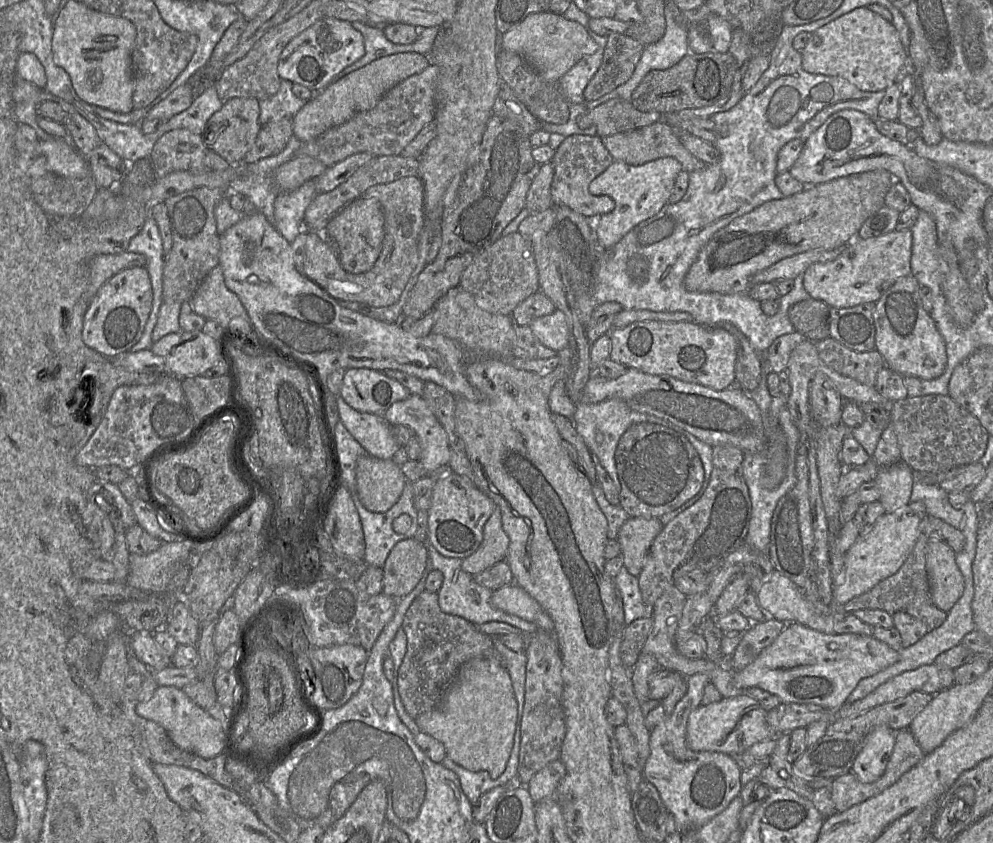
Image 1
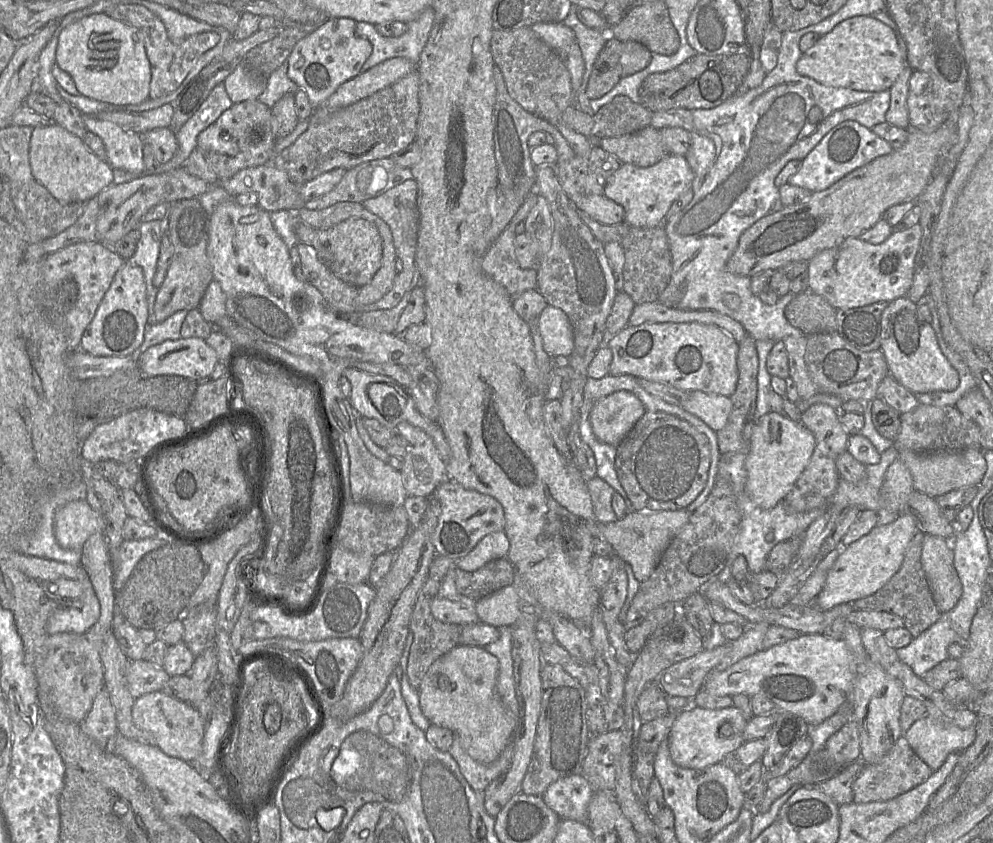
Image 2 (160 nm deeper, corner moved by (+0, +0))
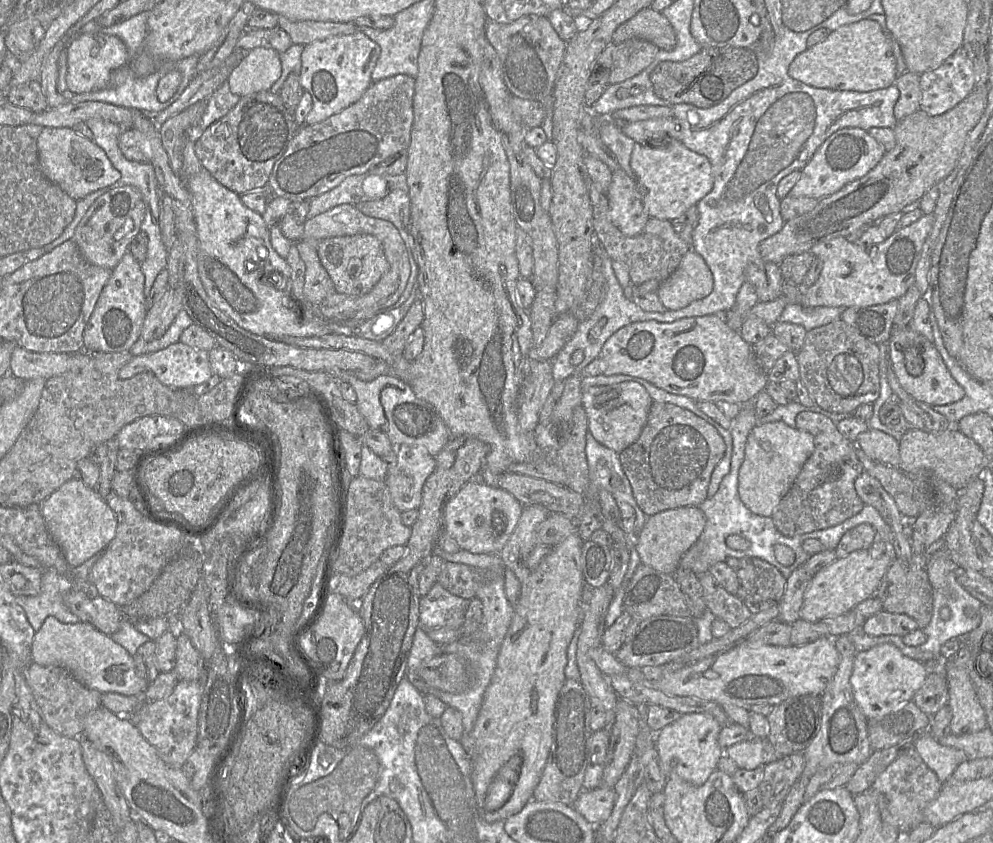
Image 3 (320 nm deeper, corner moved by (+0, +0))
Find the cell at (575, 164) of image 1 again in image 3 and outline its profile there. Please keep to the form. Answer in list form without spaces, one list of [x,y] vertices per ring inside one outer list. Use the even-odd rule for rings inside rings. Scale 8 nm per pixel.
[[[621,168],[612,172],[612,182],[606,192],[609,217],[625,236],[640,234],[650,219],[644,209],[636,181]]]

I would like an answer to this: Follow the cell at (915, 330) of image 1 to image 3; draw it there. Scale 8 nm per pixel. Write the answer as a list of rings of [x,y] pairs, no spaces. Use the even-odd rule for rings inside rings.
[[[910,326],[892,329],[888,341],[889,365],[896,377],[913,398],[930,406],[948,405],[961,400],[965,390],[953,378],[934,343]]]

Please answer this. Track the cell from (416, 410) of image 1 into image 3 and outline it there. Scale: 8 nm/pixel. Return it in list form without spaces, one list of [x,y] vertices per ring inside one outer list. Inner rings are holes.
[[[408,444],[396,447],[396,455],[397,465],[385,479],[392,502],[401,513],[419,509],[424,483],[436,466],[435,457],[424,447]]]

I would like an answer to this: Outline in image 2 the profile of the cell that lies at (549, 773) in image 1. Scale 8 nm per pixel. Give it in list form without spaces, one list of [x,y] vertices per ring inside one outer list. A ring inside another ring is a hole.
[[[572,775],[552,783],[544,792],[542,798],[545,804],[552,809],[560,819],[586,822],[588,817],[588,805],[594,793],[594,787],[583,775]]]

